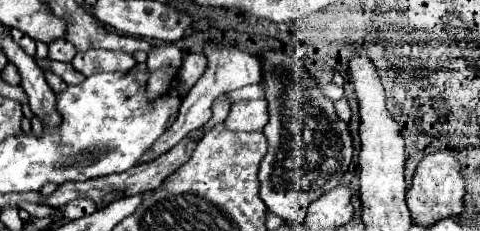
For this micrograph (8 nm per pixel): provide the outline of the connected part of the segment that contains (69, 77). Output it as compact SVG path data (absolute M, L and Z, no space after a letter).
M37 59L37 63L43 69L51 69L55 75L59 75L67 85L75 85L81 83L85 79L83 73L79 73L77 69L73 69L71 63L59 63L59 61L49 61L49 59Z

